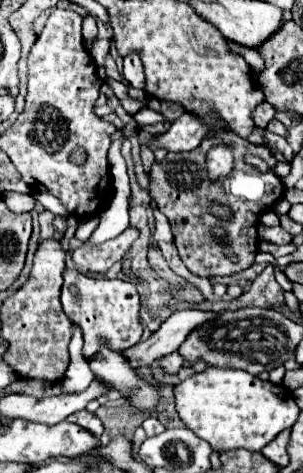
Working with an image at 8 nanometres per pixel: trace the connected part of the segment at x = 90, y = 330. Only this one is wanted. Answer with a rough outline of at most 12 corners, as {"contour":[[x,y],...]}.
{"contour":[[65,269],[61,303],[83,355],[141,341],[139,293]]}

